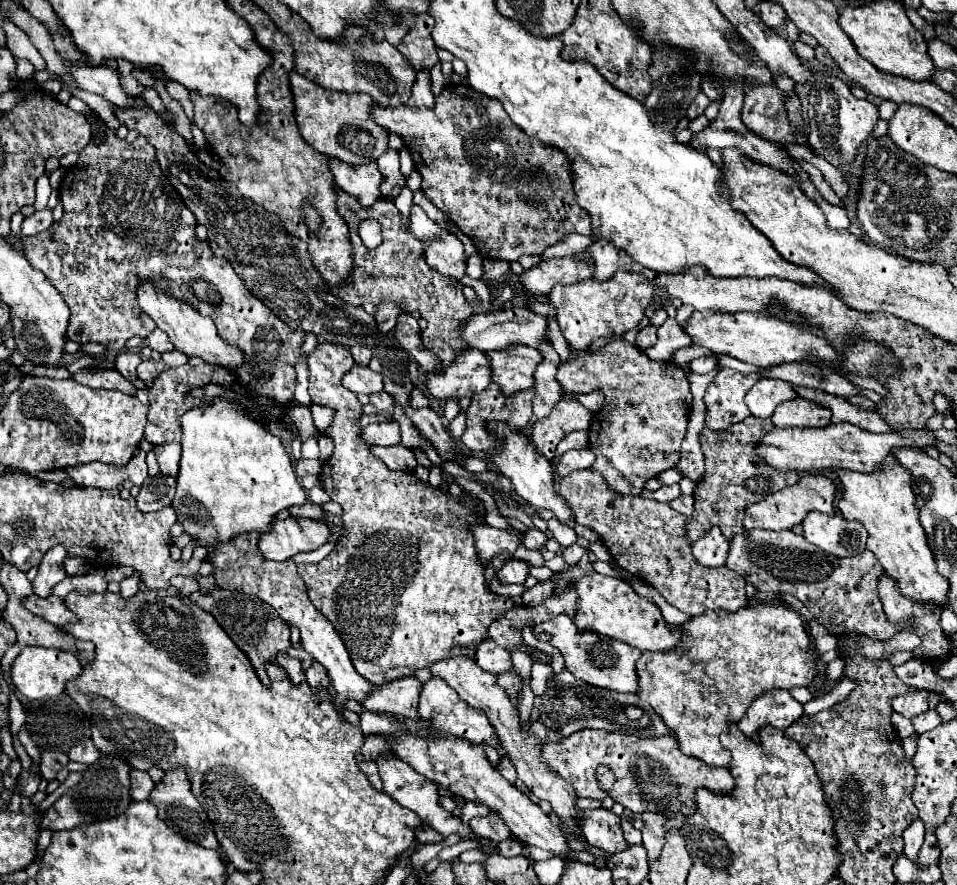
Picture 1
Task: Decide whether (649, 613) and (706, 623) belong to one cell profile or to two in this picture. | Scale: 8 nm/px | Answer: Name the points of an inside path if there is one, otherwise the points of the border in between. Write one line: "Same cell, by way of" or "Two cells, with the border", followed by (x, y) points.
Two cells, with the border (642, 653), (646, 651), (670, 652), (671, 650), (673, 650), (673, 648), (676, 648), (680, 644), (680, 641), (682, 640), (681, 626)

